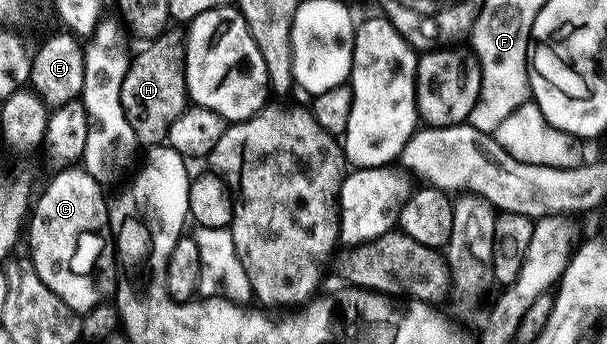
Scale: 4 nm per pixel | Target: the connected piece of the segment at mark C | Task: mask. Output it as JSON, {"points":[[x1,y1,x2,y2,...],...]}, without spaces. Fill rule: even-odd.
{"points":[[68,168,50,175,51,183,43,195,38,195,33,209,29,214,29,229,25,238,31,241,29,261,35,266,35,271,69,308,82,316,93,308,108,301,115,290,115,266,117,267,117,251,111,229,111,212,108,195,103,195,104,183,93,180,89,172,82,168]]}

